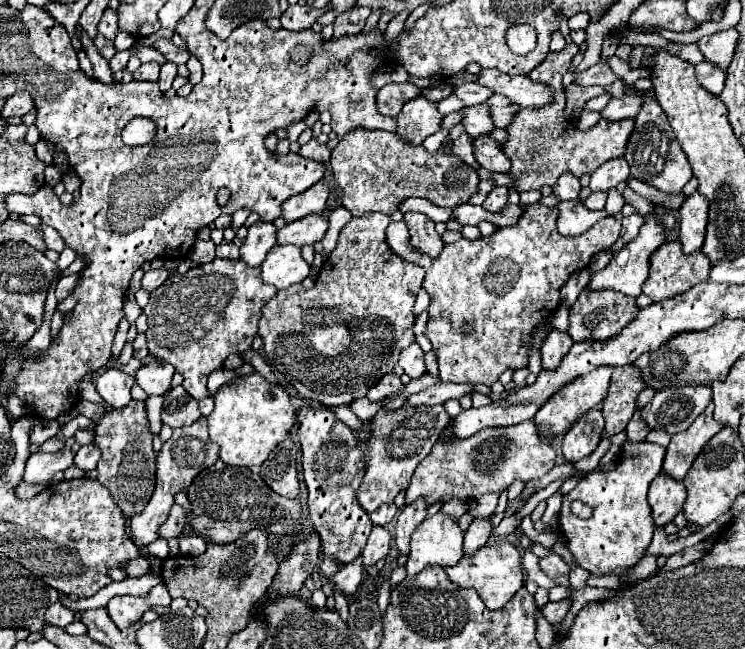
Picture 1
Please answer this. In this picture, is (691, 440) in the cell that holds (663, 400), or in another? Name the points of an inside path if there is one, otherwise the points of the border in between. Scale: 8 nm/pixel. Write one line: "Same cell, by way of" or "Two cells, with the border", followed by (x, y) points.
Two cells, with the border (672, 436), (686, 432), (686, 429), (689, 429), (690, 425), (693, 425), (693, 422), (705, 412), (706, 407), (713, 402)

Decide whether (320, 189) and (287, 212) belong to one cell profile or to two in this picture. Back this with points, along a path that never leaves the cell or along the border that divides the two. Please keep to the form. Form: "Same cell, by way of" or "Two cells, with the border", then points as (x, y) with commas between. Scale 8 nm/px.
Same cell, by way of (295, 213)

